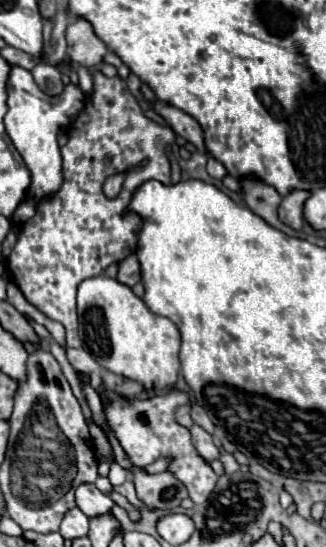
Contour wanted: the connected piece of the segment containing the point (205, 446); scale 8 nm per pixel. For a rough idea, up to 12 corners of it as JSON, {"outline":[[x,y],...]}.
{"outline":[[198,424],[190,428],[192,442],[206,462],[220,458],[212,436]]}

